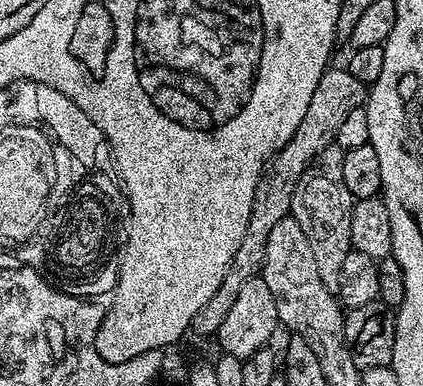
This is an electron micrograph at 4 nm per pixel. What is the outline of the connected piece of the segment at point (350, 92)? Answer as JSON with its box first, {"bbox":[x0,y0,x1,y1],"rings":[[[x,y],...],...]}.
{"bbox":[190,67,369,338],"rings":[[[328,67],[321,75],[321,83],[317,83],[317,91],[313,91],[313,99],[309,99],[309,111],[305,111],[305,119],[301,119],[297,131],[293,131],[293,139],[285,143],[275,156],[267,162],[263,176],[259,178],[259,186],[255,188],[255,198],[251,208],[249,227],[245,231],[245,239],[241,239],[241,247],[237,247],[237,255],[233,259],[230,271],[225,275],[221,287],[217,287],[217,295],[193,315],[190,332],[199,337],[214,338],[219,332],[221,323],[225,323],[225,315],[229,315],[229,307],[237,303],[237,291],[251,277],[256,276],[263,268],[265,247],[269,233],[281,219],[285,219],[291,211],[291,196],[302,173],[311,165],[319,152],[333,145],[337,135],[337,127],[349,116],[349,111],[364,108],[369,89],[359,79],[355,79],[346,67]]]}

